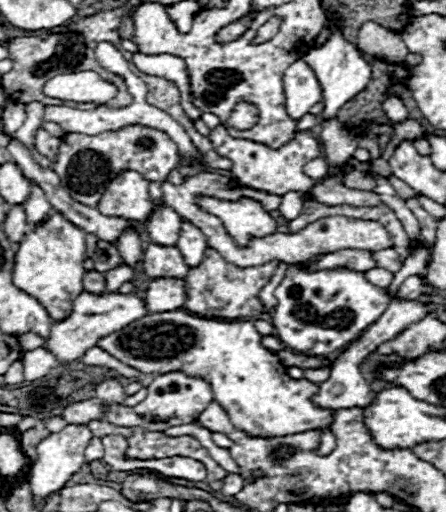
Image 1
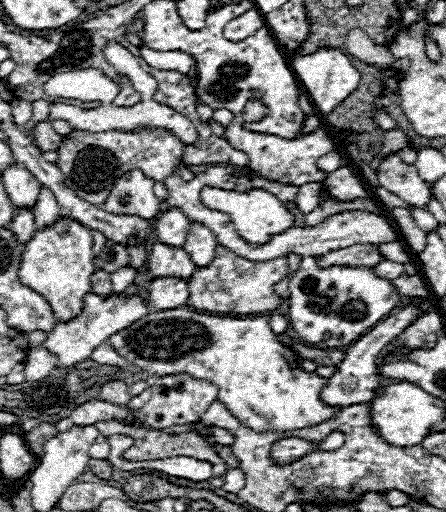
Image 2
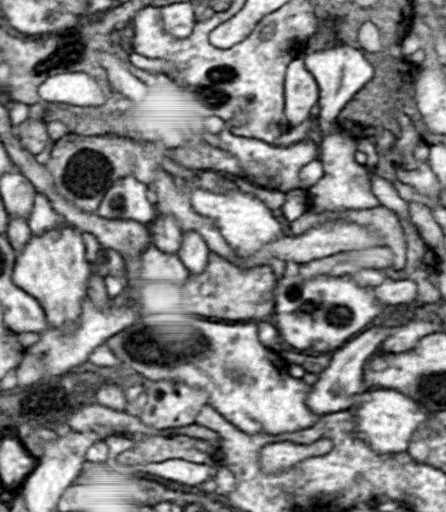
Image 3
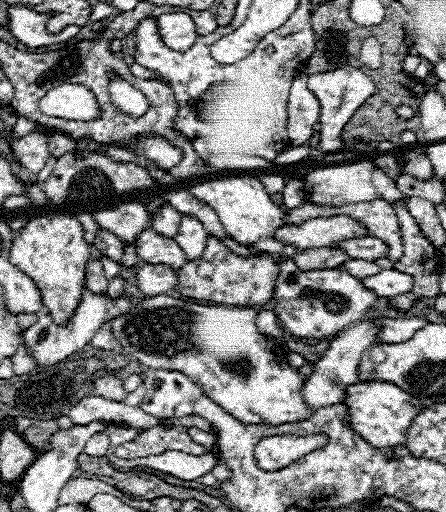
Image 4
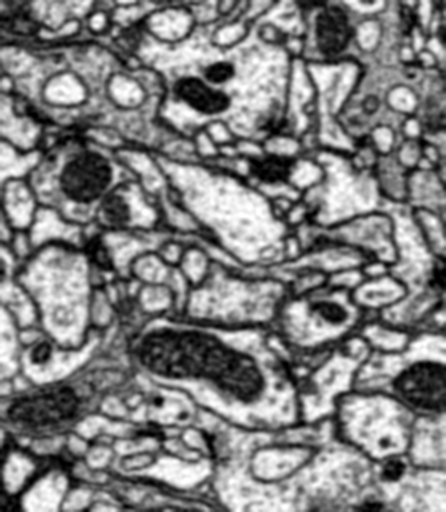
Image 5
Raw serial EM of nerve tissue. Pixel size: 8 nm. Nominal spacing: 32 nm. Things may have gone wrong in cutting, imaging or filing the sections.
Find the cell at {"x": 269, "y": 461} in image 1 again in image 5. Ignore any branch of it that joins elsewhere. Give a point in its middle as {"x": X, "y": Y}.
{"x": 327, "y": 486}

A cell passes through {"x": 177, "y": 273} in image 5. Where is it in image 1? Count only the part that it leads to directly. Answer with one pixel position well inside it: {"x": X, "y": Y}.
{"x": 158, "y": 262}

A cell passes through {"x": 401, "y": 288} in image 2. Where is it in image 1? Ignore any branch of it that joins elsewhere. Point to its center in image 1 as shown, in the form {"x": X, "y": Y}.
{"x": 412, "y": 289}

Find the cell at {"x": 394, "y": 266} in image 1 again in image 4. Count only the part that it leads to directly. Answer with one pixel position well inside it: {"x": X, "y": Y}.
{"x": 371, "y": 249}

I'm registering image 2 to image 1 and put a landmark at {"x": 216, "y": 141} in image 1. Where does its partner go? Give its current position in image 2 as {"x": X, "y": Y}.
{"x": 227, "y": 136}

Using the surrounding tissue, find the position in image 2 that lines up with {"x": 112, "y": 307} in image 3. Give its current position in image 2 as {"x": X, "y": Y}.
{"x": 117, "y": 304}

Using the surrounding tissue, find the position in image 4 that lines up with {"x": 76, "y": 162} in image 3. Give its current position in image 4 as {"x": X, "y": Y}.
{"x": 79, "y": 181}

